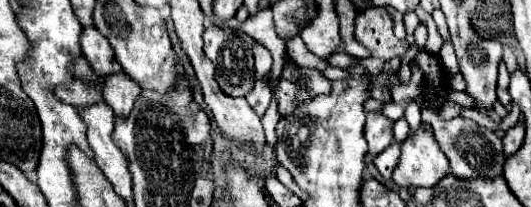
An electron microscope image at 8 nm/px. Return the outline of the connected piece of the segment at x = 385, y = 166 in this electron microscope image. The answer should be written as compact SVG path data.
M394 140L389 147L381 151L381 153L373 159L373 165L379 169L379 173L381 173L387 181L391 181L392 173L398 163L400 153L400 143Z

